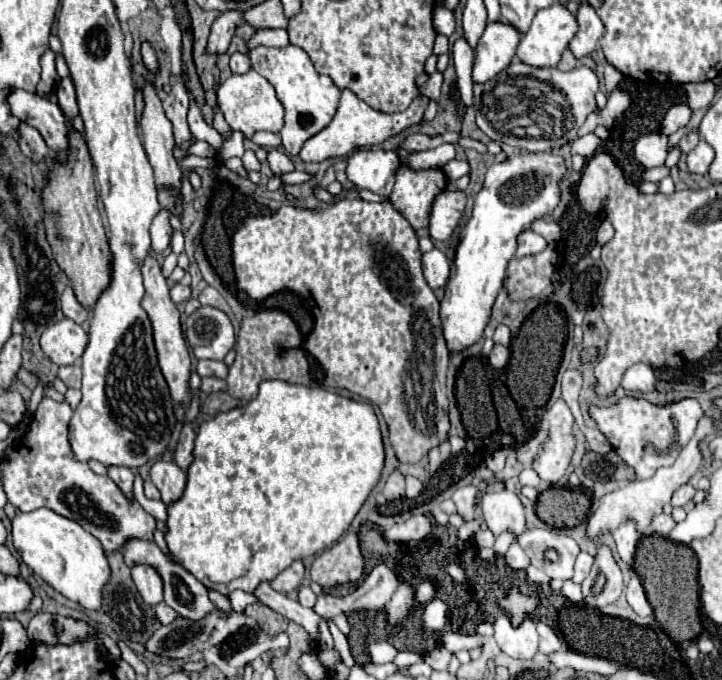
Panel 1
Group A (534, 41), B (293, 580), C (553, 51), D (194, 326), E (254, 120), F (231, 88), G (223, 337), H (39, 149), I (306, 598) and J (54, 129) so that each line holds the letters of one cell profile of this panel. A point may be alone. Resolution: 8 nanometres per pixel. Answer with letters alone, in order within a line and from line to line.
A C
B
D G
E F
H
I
J

